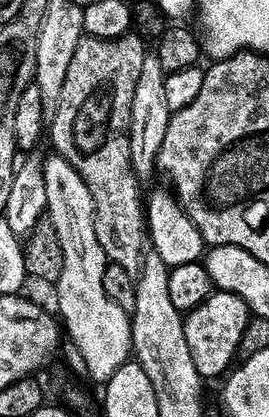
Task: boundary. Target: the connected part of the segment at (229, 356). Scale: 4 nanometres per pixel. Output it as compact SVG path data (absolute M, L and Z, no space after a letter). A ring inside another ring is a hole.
M219 290L213 291L212 295L206 298L206 302L202 302L202 306L187 313L184 322L186 346L190 346L194 367L197 368L201 380L219 381L237 363L236 355L239 354L240 347L245 347L248 329L253 320L252 312L242 298Z

